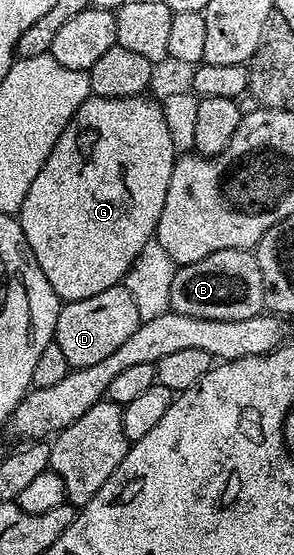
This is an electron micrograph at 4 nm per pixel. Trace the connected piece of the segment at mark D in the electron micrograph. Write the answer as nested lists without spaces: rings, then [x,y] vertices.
[[[121,283],[100,291],[97,295],[89,295],[89,299],[77,299],[59,306],[57,327],[53,340],[61,347],[65,359],[72,369],[93,367],[93,363],[101,363],[137,331],[139,326],[137,307],[133,303],[133,295]]]

